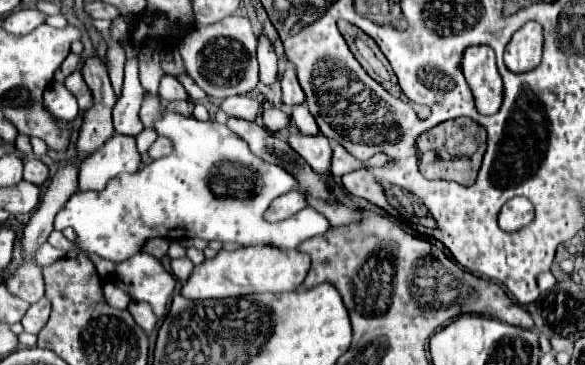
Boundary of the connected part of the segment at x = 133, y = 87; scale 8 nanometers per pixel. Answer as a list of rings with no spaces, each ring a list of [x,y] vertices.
[[[127,59],[125,63],[125,83],[121,97],[113,109],[113,123],[115,131],[121,135],[139,135],[145,127],[139,119],[139,109],[141,109],[141,83],[137,77],[137,59]]]

